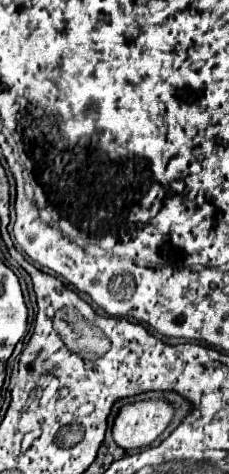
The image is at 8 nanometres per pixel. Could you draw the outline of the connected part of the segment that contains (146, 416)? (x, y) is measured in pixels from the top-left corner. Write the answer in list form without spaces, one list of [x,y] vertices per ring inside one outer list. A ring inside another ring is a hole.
[[[144,400],[124,406],[112,428],[116,444],[124,450],[150,446],[172,420],[174,408],[164,400]]]

